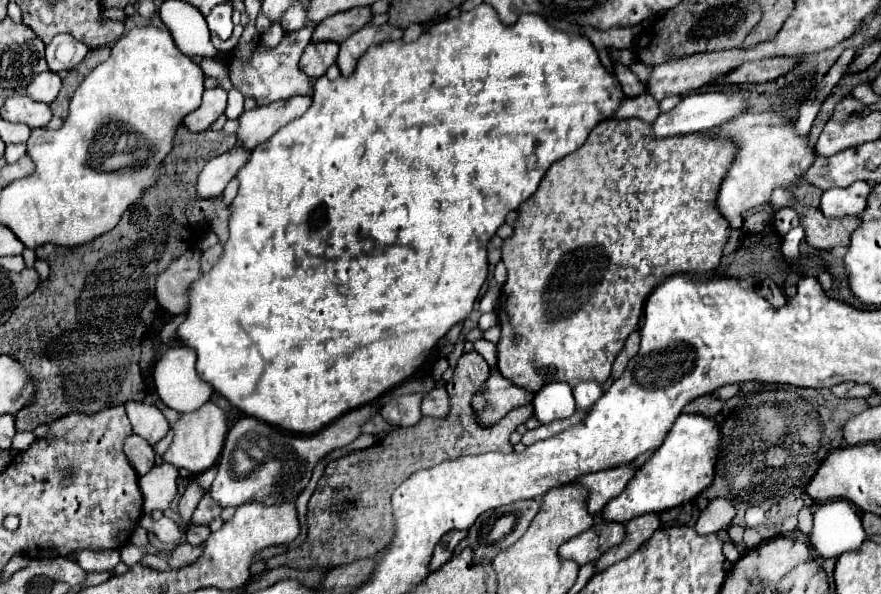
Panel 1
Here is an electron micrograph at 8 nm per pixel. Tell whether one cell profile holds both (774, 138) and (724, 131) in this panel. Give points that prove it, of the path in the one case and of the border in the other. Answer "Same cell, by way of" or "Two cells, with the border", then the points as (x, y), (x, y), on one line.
Same cell, by way of (749, 136)

